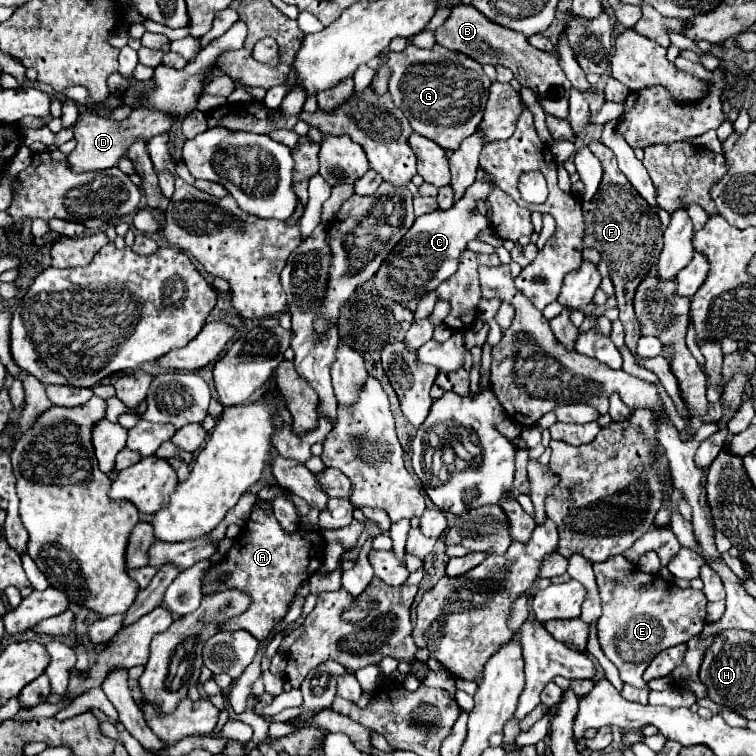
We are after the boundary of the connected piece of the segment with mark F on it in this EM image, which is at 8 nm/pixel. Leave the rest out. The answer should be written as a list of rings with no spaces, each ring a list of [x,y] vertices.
[[[590,142],[588,148],[592,150],[594,156],[598,156],[604,168],[604,178],[602,178],[602,184],[594,200],[584,202],[584,220],[586,220],[586,240],[584,240],[586,244],[584,246],[598,250],[602,256],[602,262],[608,264],[610,278],[616,288],[620,320],[626,332],[626,346],[634,352],[636,342],[640,338],[640,324],[634,316],[634,306],[632,306],[634,292],[660,256],[660,250],[664,246],[662,226],[660,226],[656,210],[652,210],[652,206],[648,206],[648,202],[644,202],[644,198],[640,198],[640,194],[632,190],[632,184],[628,184],[628,180],[616,166],[612,150],[596,152],[596,142]]]

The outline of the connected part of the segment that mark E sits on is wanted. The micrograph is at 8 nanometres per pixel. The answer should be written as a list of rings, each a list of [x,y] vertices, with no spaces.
[[[612,556],[594,564],[594,574],[602,600],[602,616],[598,622],[602,652],[620,670],[622,682],[648,688],[642,674],[652,658],[658,652],[688,642],[688,638],[702,632],[708,600],[702,590],[678,588],[674,582],[666,582],[658,574],[642,572],[624,556]]]

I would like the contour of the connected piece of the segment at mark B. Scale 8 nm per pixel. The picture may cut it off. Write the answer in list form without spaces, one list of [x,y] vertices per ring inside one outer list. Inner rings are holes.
[[[454,6],[450,18],[434,32],[434,36],[440,46],[462,52],[480,64],[506,66],[508,70],[514,72],[514,78],[520,82],[520,86],[526,86],[536,94],[546,114],[552,114],[556,118],[568,116],[568,94],[570,94],[572,84],[568,82],[566,74],[562,72],[558,64],[558,54],[536,50],[534,46],[528,44],[524,34],[496,26],[494,22],[488,22],[472,6]]]

